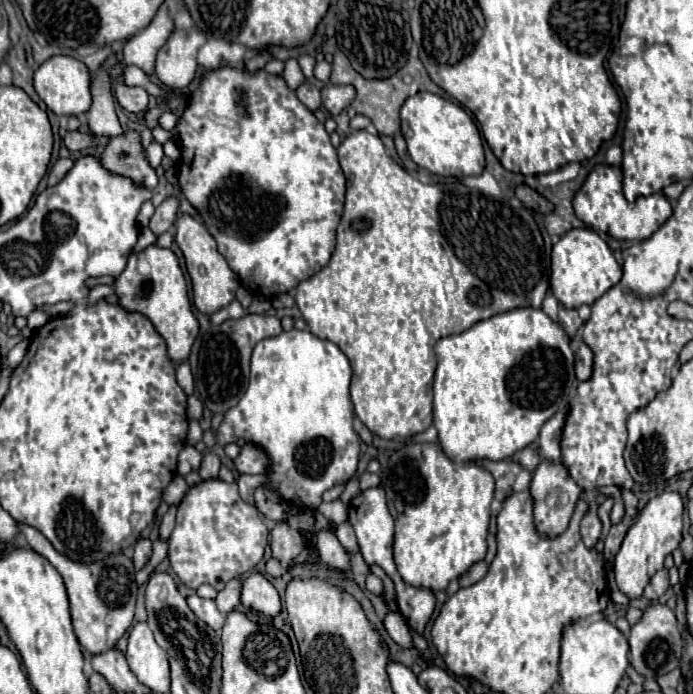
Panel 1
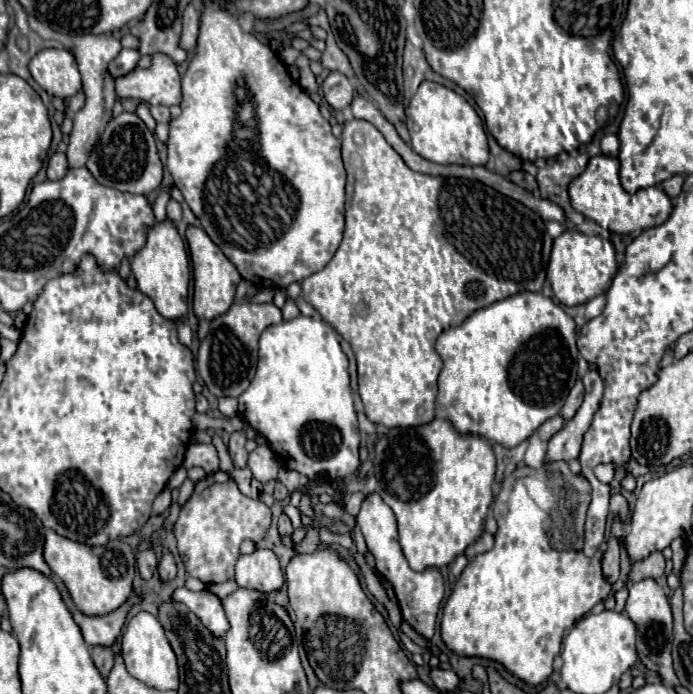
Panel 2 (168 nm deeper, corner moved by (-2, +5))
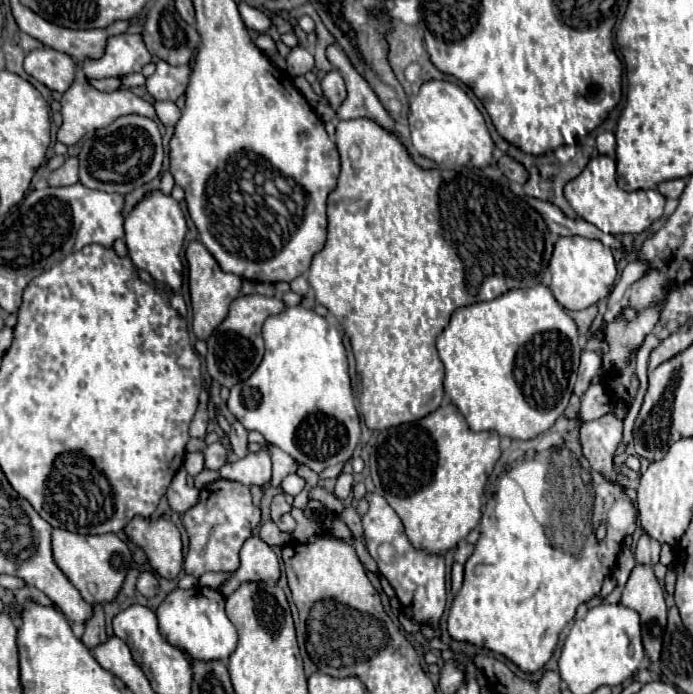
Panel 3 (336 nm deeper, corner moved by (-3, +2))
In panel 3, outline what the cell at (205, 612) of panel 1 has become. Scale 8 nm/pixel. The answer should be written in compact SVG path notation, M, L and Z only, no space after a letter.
M195 586L191 590L173 590L157 608L157 624L161 636L193 660L227 662L237 648L237 628L225 614L225 596L213 588Z

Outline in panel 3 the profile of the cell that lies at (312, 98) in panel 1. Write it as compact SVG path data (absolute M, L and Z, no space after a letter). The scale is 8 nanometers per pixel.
M303 46L291 48L291 52L287 54L287 74L293 78L303 76L311 68L313 68L313 56Z

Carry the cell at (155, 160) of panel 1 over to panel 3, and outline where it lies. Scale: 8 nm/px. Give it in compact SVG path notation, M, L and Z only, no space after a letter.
M73 80L73 84L63 92L61 98L61 114L63 114L63 124L57 132L57 140L63 142L65 146L73 146L77 144L87 132L93 130L101 130L107 128L113 120L117 120L119 116L125 114L141 114L147 118L155 118L155 108L151 102L135 96L131 90L127 88L119 88L115 92L99 92L95 90L87 80Z

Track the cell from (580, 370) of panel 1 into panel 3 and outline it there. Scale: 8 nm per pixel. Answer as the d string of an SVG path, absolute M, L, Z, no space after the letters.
M601 384L589 386L589 390L583 394L583 400L581 400L581 412L579 412L581 420L591 422L595 418L601 418L609 412L609 406L611 406L611 396L605 390L605 386Z

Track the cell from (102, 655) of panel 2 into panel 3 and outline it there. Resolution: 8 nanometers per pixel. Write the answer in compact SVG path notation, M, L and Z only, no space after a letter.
M101 604L93 606L93 616L85 622L85 634L83 634L81 640L91 650L97 644L107 640L107 634L105 634L105 616L103 616L103 606Z

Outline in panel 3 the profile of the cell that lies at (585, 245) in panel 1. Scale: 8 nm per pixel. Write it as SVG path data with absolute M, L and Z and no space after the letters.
M561 236L557 240L549 262L549 272L549 288L555 300L567 310L585 310L601 298L607 298L617 278L617 266L611 248L603 246L599 240L587 240L581 236Z

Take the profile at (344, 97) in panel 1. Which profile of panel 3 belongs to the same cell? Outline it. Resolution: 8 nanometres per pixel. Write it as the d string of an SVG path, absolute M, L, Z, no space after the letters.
M337 70L327 72L327 76L321 80L321 88L323 88L323 94L327 96L327 100L331 102L333 108L337 108L347 96L347 88L345 88L343 76Z

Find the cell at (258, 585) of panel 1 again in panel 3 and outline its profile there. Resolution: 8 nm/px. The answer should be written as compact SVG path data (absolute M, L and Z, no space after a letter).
M249 536L241 548L241 566L223 586L223 596L229 596L243 582L249 580L279 580L279 560L269 544L265 544L259 536Z

